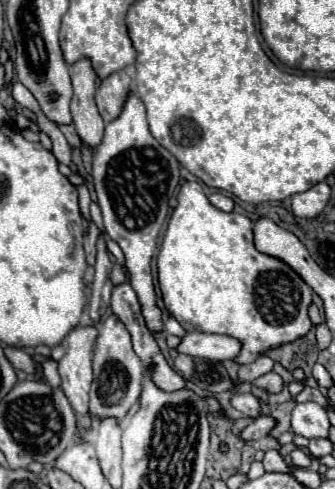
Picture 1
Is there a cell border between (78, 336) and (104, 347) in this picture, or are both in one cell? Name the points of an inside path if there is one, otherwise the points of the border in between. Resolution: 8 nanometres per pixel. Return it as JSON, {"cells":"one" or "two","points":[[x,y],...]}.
{"cells":"two","points":[[96,421],[92,419],[89,410],[89,394],[90,387],[93,381],[91,356],[98,336],[98,326]]}

